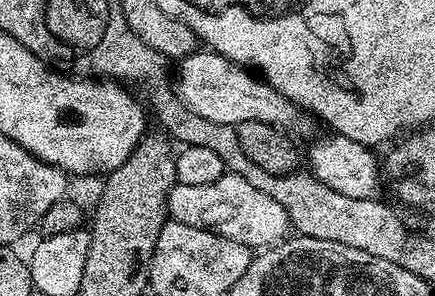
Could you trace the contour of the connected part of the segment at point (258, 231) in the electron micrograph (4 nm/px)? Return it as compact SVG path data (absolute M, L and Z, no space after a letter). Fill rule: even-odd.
M225 171L218 182L206 186L204 208L212 212L208 216L206 228L216 232L222 238L230 238L234 242L242 242L253 250L261 250L279 245L284 235L290 232L290 221L286 210L274 198L262 194L254 186L248 188L250 182L242 178L237 172Z

